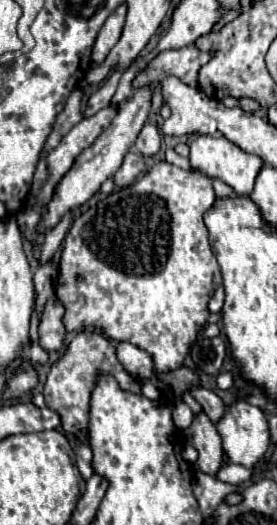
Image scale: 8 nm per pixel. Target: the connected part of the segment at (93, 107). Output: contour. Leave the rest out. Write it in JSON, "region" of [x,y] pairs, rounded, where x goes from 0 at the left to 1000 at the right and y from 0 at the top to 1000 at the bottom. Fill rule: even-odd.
{"region":[[[419,133],[419,137],[368,160],[368,168],[325,183],[318,202],[310,202],[310,210],[303,210],[303,221],[310,221],[310,225],[339,221],[354,210],[368,210],[368,206],[383,206],[383,202],[397,198],[404,183],[412,183],[412,175],[419,175],[419,168],[426,168],[433,145],[440,145],[440,137]]]}

